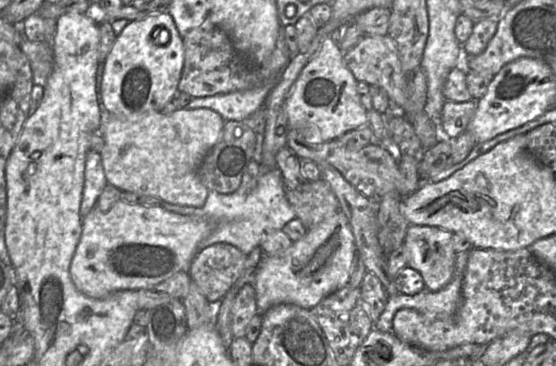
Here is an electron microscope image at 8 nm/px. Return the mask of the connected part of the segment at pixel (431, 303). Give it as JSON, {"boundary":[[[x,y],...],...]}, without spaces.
{"boundary":[[[469,250],[456,255],[455,271],[452,280],[439,291],[424,288],[415,295],[396,293],[388,296],[384,311],[374,327],[382,332],[393,333],[393,318],[402,308],[412,308],[429,319],[447,320],[459,309],[462,285],[468,261]]]}

